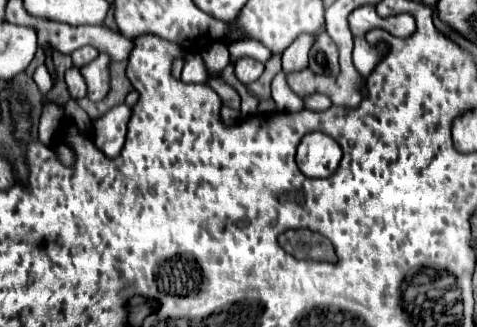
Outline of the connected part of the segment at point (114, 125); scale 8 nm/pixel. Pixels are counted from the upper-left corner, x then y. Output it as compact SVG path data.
M120 104L92 123L92 139L108 157L116 157L120 153L128 133L130 116L131 108Z

